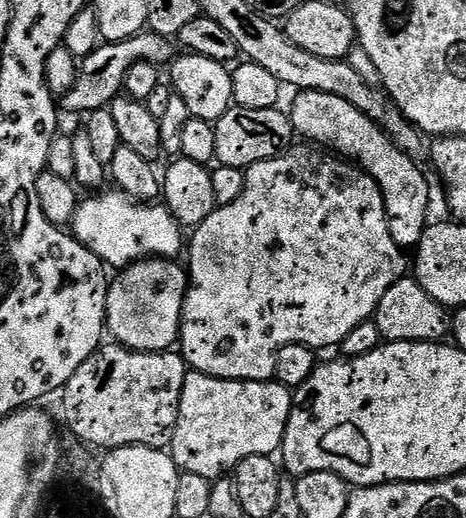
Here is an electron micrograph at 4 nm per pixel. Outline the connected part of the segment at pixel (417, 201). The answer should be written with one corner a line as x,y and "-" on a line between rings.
297,92
294,97
293,109
287,112
294,133
300,139
301,136
305,139
302,141
320,146
362,168
383,194
385,213
389,216
387,230
391,234
391,242
395,242
395,246
402,250
416,249
430,219
429,180
424,170
413,161
416,159
403,151
380,124
367,118
363,110
355,110
351,102
343,102
343,98
335,98
335,94
322,92

